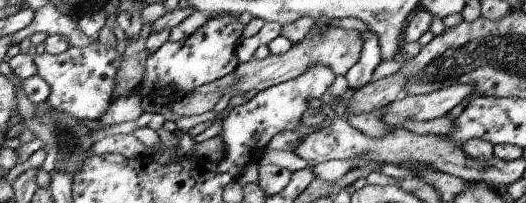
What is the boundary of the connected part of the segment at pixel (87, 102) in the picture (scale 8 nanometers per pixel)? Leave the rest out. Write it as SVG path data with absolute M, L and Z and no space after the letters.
M98 40L89 46L69 47L62 54L33 56L38 76L45 78L51 86L49 102L55 111L69 112L71 117L83 120L101 120L105 112L110 113L111 104L115 102L113 90L115 88L115 74L123 62L123 54L119 55L116 44L103 43Z

